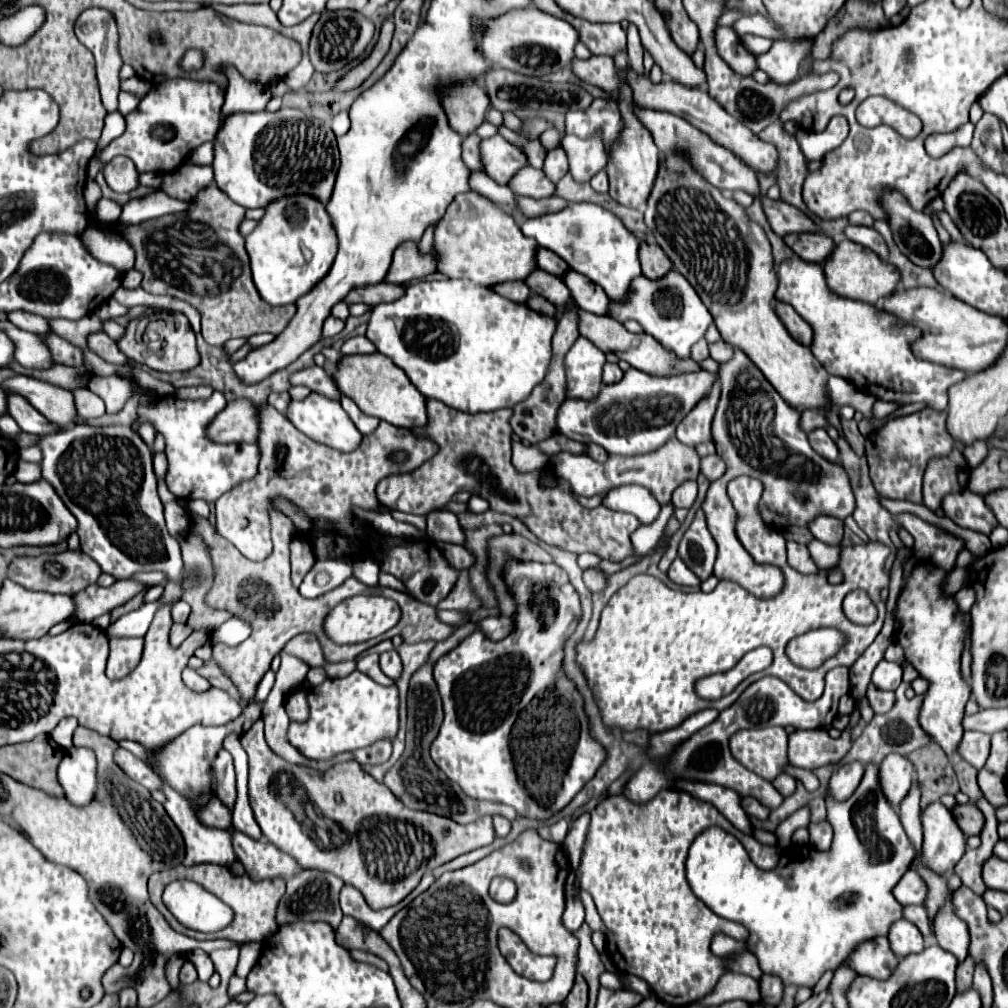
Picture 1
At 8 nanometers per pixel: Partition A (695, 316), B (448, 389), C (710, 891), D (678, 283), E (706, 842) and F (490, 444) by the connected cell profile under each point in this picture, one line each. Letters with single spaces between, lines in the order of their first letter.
A D
B
C E
F

